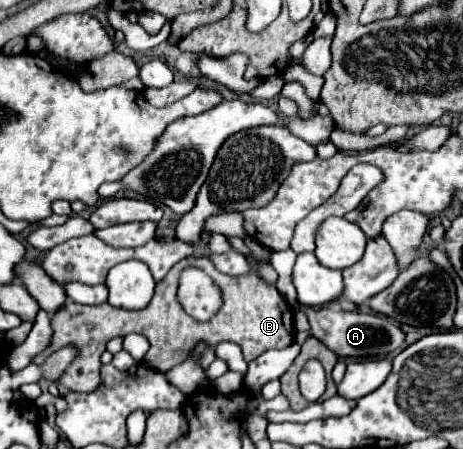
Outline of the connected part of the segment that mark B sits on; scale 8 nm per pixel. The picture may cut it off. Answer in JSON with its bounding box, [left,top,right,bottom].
[32,257,294,393]

